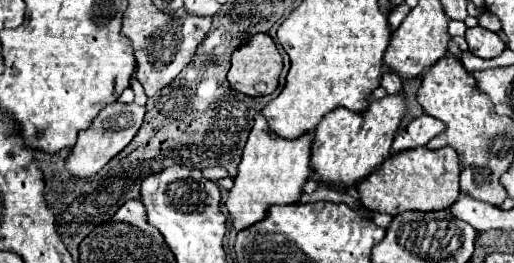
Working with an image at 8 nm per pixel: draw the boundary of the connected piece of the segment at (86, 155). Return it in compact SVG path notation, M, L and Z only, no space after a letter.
M111 102L91 124L91 128L83 130L77 138L77 144L71 150L71 156L65 164L65 168L69 172L73 172L75 176L83 178L83 176L93 176L97 174L113 156L117 156L131 140L133 136L139 132L141 122L143 122L143 114L145 114L145 106L139 106L135 102L131 104L123 104L123 102Z

